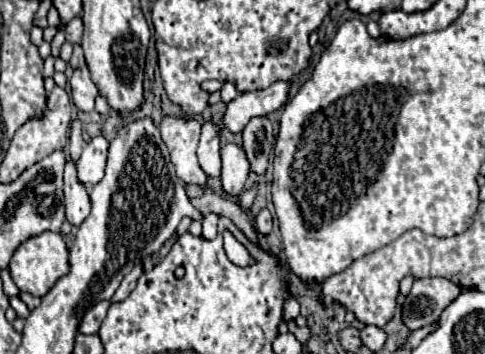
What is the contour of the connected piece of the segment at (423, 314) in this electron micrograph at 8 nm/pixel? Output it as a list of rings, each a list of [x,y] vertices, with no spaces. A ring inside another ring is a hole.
[[[443,277],[415,279],[411,293],[403,303],[403,321],[415,331],[429,323],[435,323],[443,309],[459,297],[459,287]]]

